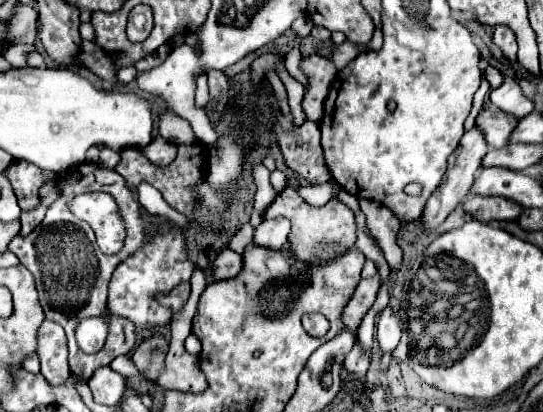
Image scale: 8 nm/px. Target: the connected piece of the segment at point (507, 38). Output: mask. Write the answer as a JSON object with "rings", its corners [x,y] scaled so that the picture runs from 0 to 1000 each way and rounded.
{"rings":[[[912,63],[908,102],[930,126],[937,150],[952,146],[952,97],[948,97],[948,78],[937,63]]]}

